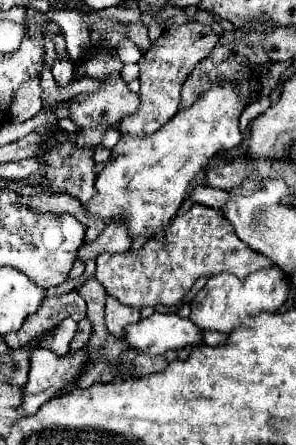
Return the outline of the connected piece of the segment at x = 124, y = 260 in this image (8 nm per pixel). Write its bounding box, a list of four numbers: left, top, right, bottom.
[95,204,275,310]

